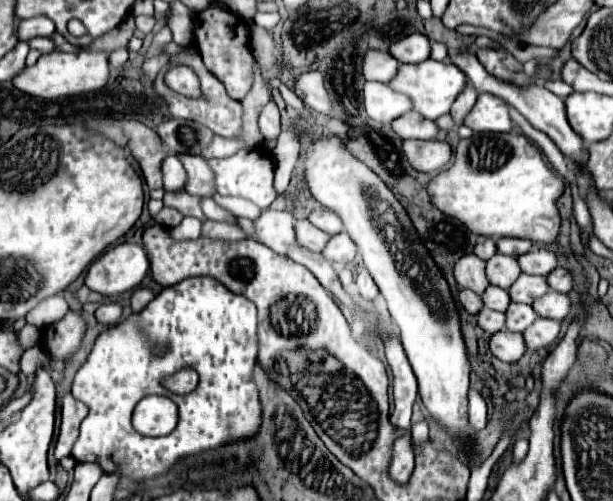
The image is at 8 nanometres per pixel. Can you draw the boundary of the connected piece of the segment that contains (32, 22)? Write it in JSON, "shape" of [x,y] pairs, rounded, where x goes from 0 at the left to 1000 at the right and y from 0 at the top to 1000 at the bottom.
{"shape":[[[57,32],[47,40],[34,40],[28,54],[28,74],[44,84],[55,74],[83,74],[90,64],[90,48],[77,32]]]}

